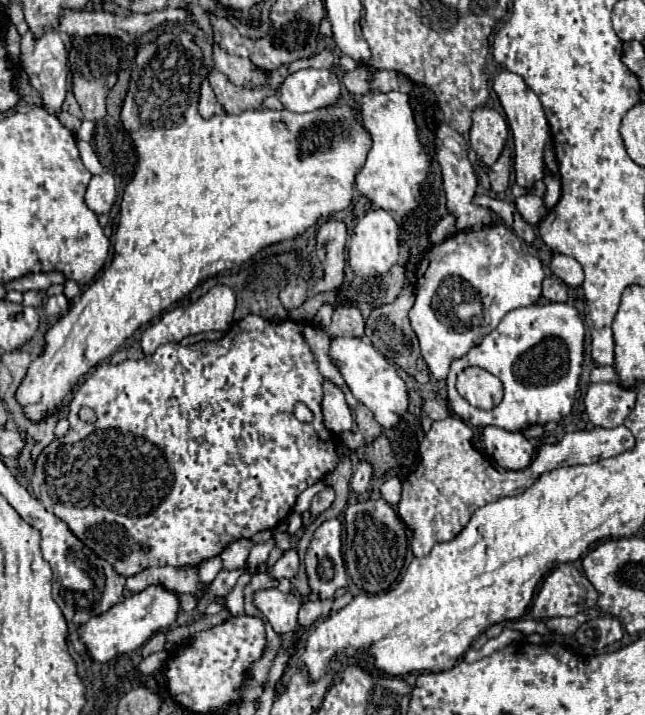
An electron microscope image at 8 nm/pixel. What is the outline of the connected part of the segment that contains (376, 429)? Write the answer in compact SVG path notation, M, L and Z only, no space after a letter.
M360 403L354 413L356 413L356 425L358 425L358 429L362 431L366 443L370 443L372 439L376 439L376 437L382 433L382 427L376 423L376 419L374 419L374 415L368 411L368 407L364 407L364 405Z

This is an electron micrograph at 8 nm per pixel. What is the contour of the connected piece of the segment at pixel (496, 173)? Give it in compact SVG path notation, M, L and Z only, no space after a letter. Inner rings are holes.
M506 147L502 151L502 155L498 157L498 161L488 169L490 185L496 195L506 193L508 181L510 181L510 167L512 167L512 151L510 151L510 147Z

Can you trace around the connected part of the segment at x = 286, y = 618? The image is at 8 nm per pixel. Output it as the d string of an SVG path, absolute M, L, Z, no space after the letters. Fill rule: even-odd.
M262 589L254 593L254 605L278 635L296 629L298 611L302 607L302 599L296 593L272 593L272 589Z

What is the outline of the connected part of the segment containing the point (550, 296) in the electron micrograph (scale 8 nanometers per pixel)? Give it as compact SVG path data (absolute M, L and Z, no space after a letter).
M558 277L544 279L542 297L548 301L566 301L568 299L568 287Z

